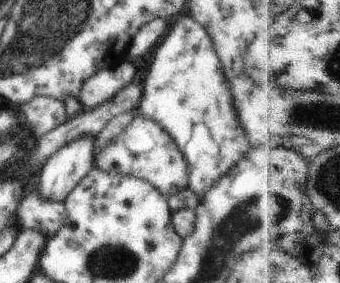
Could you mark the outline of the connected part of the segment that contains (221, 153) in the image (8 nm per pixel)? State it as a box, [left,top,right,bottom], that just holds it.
[138,17,254,198]

